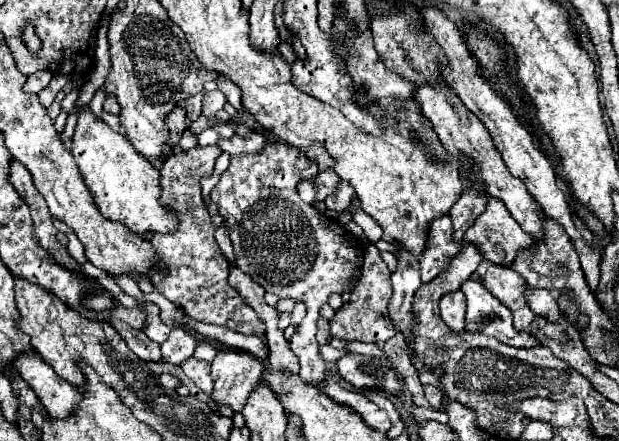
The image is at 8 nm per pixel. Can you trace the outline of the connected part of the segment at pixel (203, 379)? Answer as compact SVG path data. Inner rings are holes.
M191 357L191 359L187 359L187 361L181 365L181 369L185 371L185 375L187 375L189 379L193 379L193 381L197 383L197 387L201 387L207 395L211 395L211 383L213 383L213 379L211 379L211 375L209 375L209 363L197 361L195 357Z

